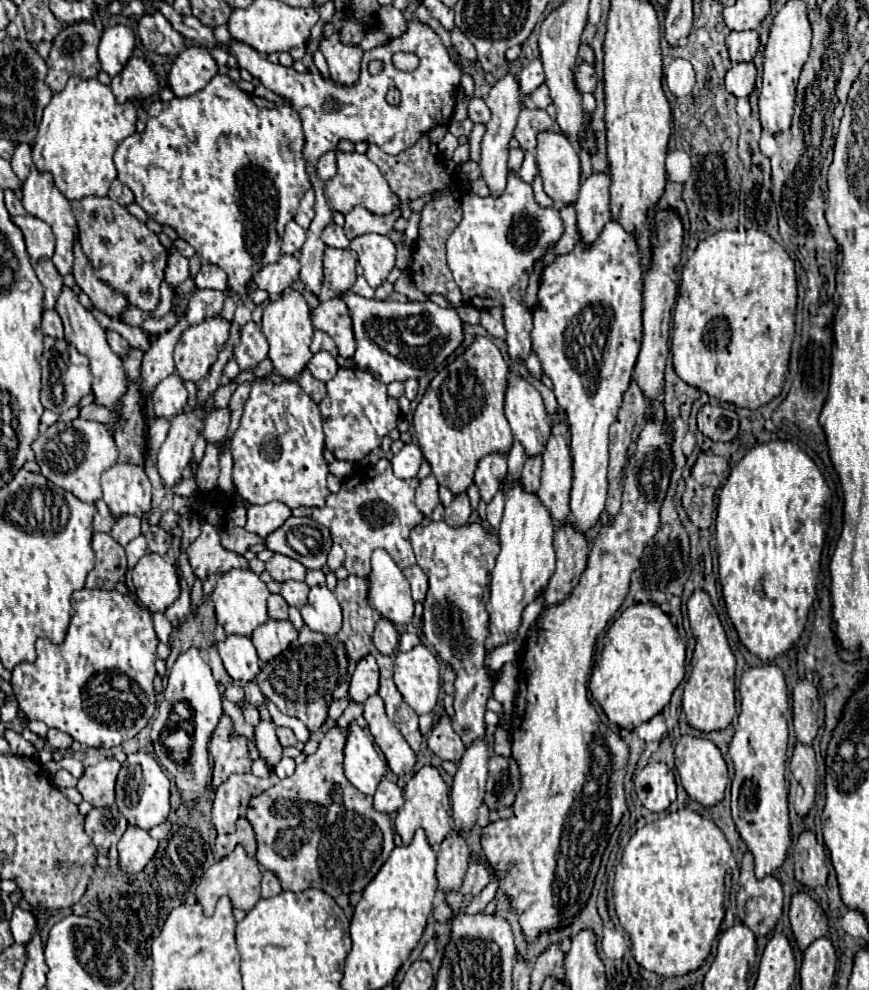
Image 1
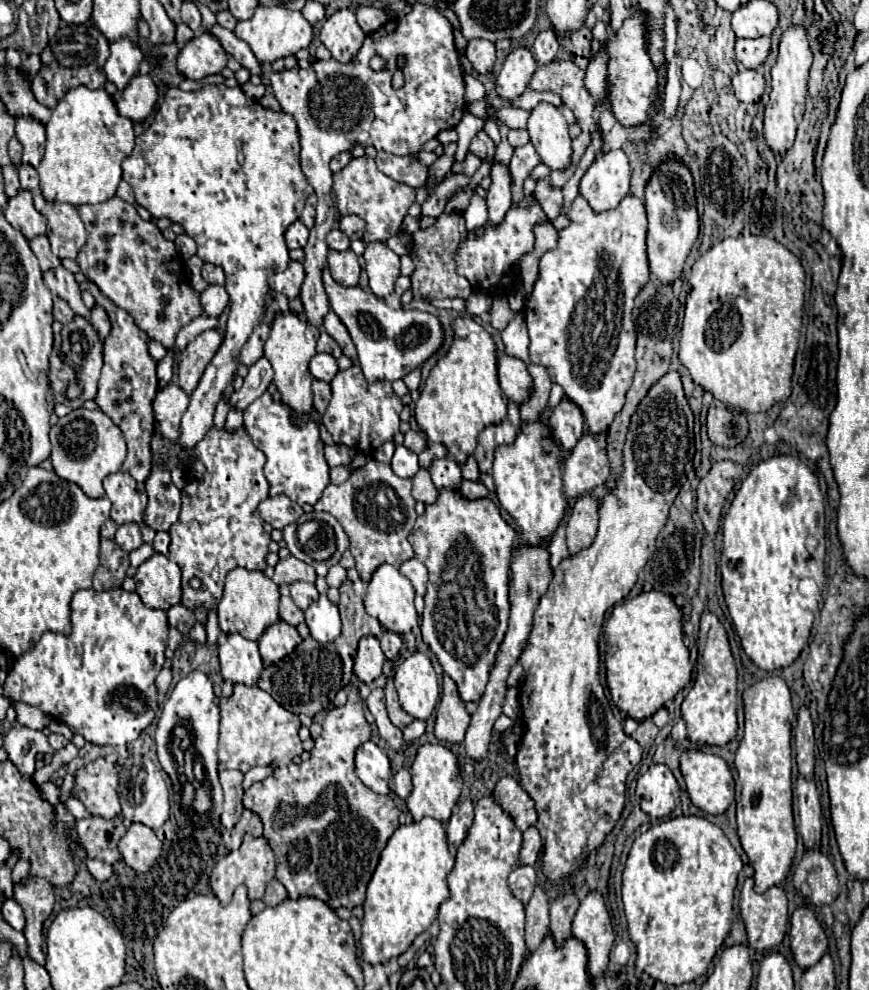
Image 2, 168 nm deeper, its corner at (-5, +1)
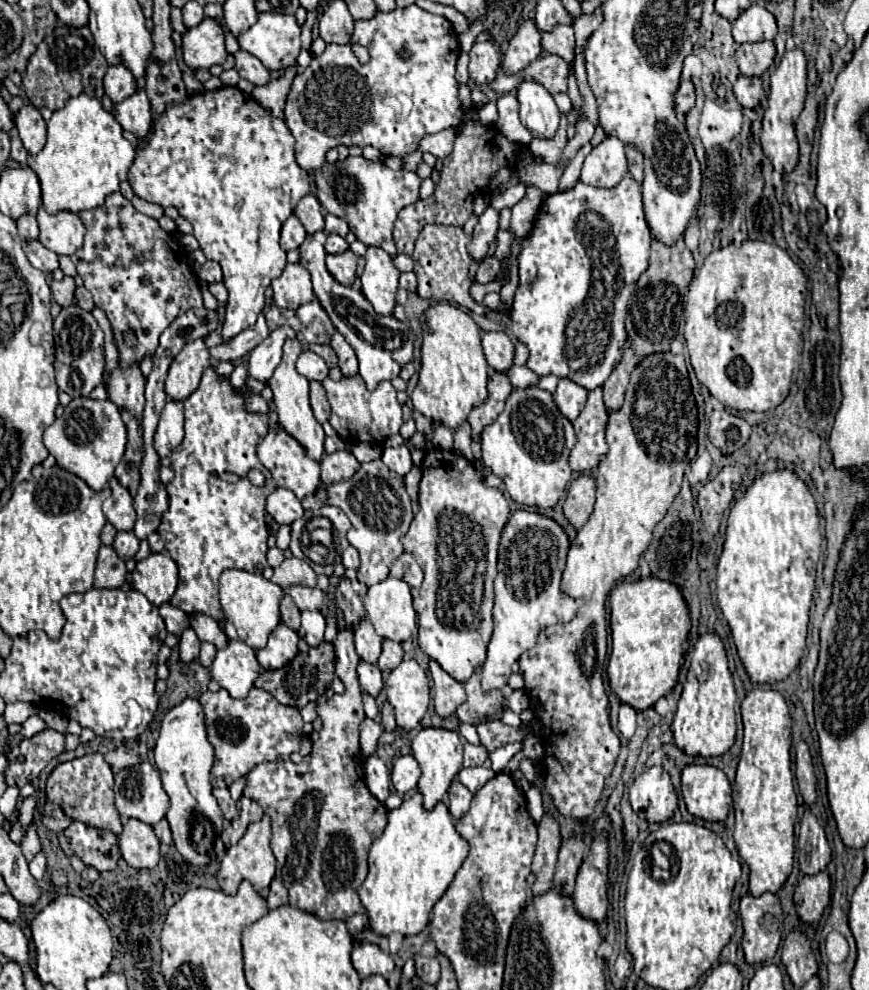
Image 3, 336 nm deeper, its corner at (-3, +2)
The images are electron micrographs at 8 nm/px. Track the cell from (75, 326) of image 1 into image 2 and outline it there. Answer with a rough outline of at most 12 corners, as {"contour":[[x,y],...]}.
{"contour":[[60,266],[42,274],[44,284],[90,322],[90,310],[82,302],[80,286],[72,272]]}

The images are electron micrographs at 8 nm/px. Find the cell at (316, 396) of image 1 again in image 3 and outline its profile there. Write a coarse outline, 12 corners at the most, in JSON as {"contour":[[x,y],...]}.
{"contour":[[310,381],[310,405],[318,423],[330,417],[320,381]]}

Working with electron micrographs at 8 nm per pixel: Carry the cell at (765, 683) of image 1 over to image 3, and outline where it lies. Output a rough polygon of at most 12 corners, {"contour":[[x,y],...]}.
{"contour":[[774,689],[742,705],[734,841],[750,893],[794,863],[792,719]]}

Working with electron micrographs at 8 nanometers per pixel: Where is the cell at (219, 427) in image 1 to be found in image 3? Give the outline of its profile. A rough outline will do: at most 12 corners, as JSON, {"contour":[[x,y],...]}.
{"contour":[[288,325],[274,329],[248,357],[250,377],[268,381],[280,365]]}

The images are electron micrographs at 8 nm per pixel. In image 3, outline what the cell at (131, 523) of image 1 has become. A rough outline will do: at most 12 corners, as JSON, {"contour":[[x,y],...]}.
{"contour":[[118,531],[114,549],[128,561],[138,553],[138,539],[132,531]]}

